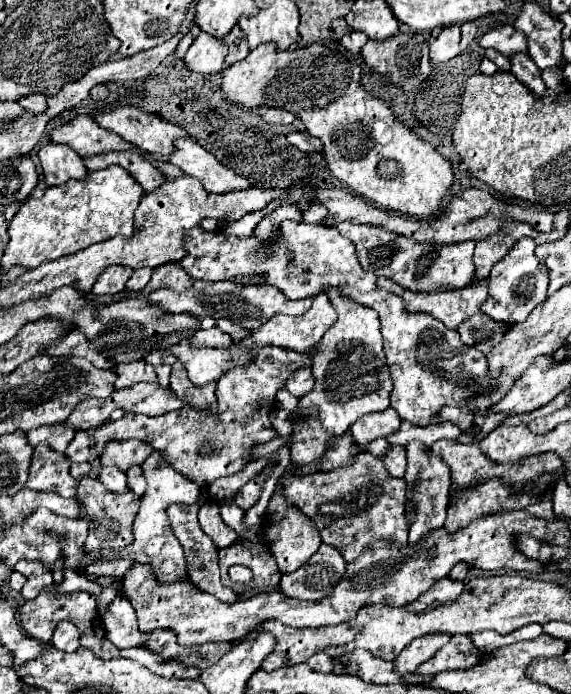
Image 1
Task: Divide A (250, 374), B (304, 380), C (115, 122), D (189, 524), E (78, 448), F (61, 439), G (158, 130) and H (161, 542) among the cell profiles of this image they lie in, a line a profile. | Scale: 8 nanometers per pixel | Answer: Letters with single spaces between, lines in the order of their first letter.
A
B
C G
D
E
F
H

